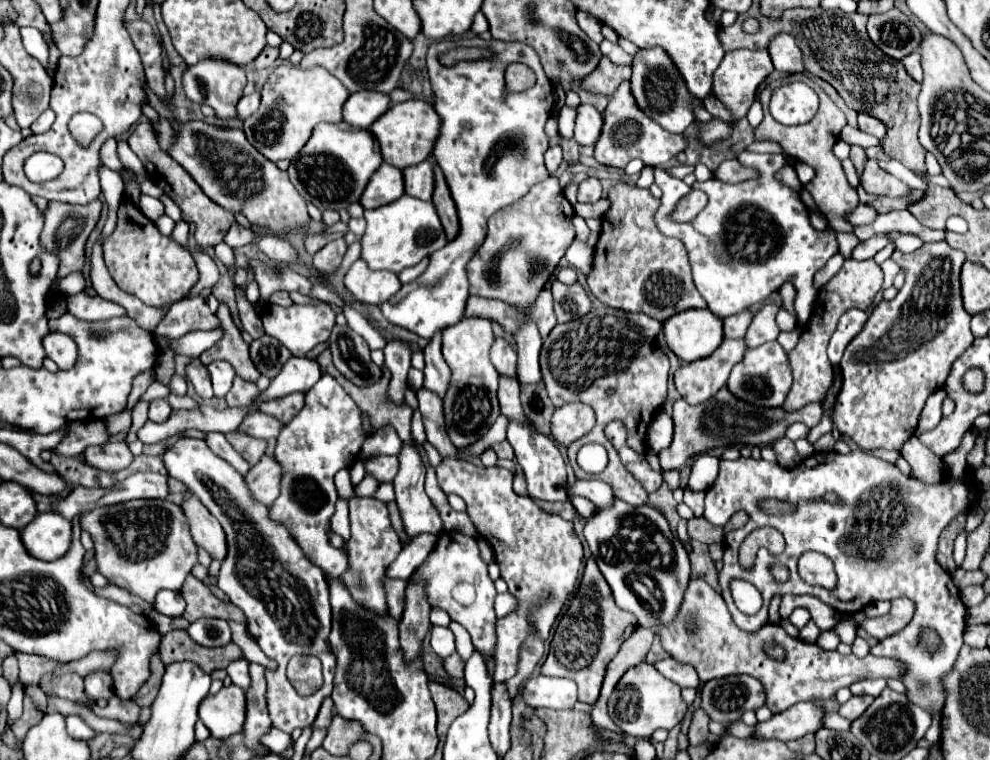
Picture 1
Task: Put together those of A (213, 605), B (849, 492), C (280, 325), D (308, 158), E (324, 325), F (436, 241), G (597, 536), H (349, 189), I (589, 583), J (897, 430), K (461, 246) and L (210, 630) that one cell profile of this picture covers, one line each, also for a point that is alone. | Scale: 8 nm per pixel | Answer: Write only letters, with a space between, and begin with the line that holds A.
A
B
C E
D H
F
G
I
J
K
L

